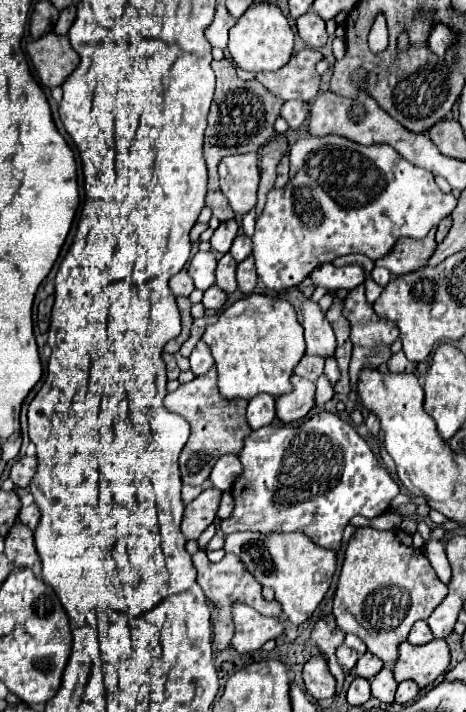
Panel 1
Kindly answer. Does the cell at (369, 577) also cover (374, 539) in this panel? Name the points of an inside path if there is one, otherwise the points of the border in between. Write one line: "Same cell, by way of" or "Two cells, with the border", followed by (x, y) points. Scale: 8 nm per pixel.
Same cell, by way of (371, 557)

